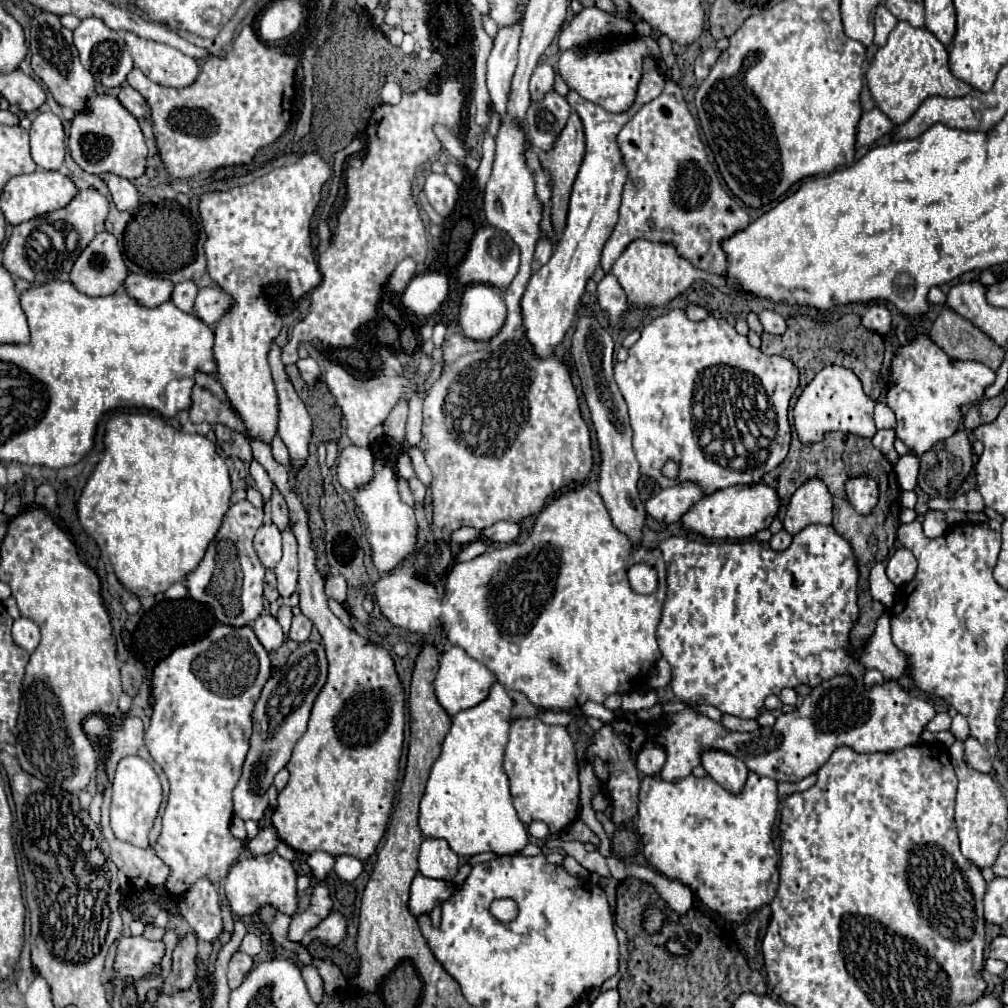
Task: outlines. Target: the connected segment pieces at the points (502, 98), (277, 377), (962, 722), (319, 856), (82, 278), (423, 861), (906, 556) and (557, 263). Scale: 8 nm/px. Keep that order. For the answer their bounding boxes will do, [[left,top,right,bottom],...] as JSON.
[[488,22,522,114],[268,344,312,474],[950,714,968,740],[306,852,336,880],[70,232,126,296],[418,838,458,882],[886,548,916,586],[522,58,666,356]]

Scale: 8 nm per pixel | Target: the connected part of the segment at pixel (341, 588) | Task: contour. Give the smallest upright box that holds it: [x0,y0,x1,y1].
[332,576,346,602]

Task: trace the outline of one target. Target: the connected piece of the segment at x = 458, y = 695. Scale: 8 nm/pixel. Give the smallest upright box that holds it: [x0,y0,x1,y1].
[434,646,496,716]

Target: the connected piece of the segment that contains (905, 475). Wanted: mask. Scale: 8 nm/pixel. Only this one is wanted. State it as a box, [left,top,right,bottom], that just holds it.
[888,336,996,490]

